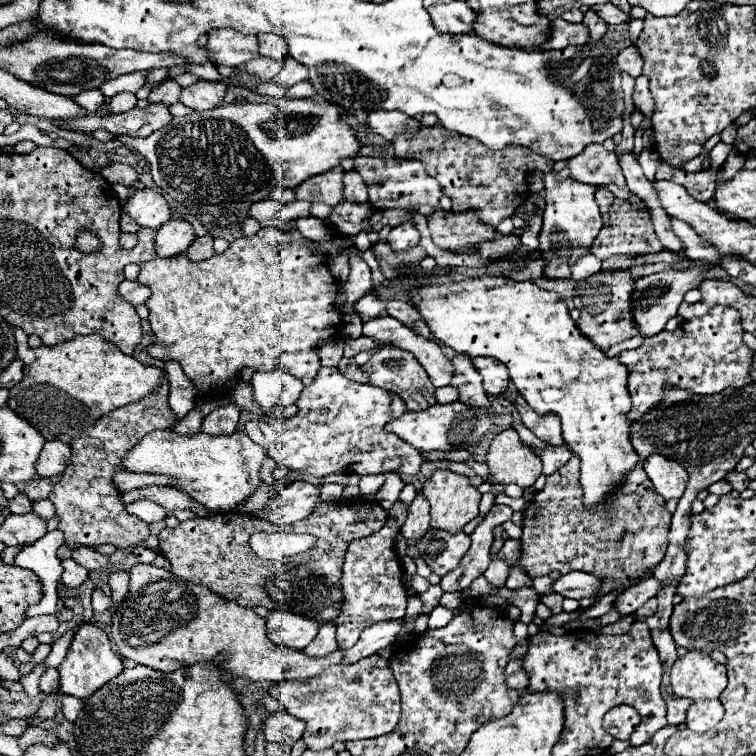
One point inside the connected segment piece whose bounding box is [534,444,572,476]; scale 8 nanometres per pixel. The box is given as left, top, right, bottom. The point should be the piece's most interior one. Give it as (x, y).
(553, 457)

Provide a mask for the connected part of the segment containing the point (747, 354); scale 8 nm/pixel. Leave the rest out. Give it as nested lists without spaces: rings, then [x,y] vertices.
[[[714,306],[708,314],[704,314],[700,318],[684,320],[674,332],[664,330],[664,332],[656,334],[654,338],[646,338],[638,348],[620,352],[618,360],[620,360],[620,364],[624,364],[628,368],[628,390],[630,390],[630,398],[632,398],[632,412],[628,414],[628,418],[634,422],[634,420],[638,420],[638,416],[644,416],[646,412],[658,408],[664,402],[664,388],[668,388],[668,386],[682,388],[682,390],[688,390],[688,392],[700,394],[700,396],[710,396],[710,394],[718,394],[730,386],[742,388],[742,386],[752,384],[750,368],[752,368],[754,352],[744,344],[742,336],[744,336],[744,328],[740,324],[738,310],[734,310],[730,306]]]

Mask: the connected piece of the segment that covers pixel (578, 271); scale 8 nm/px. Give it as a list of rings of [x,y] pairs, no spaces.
[[[584,256],[580,262],[572,266],[572,278],[574,280],[586,280],[592,274],[592,260],[590,256]]]

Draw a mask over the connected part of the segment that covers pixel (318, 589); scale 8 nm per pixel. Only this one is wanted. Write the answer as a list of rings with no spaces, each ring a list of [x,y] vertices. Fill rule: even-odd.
[[[364,498],[324,504],[324,540],[320,546],[312,548],[300,558],[300,566],[288,568],[282,562],[258,558],[252,552],[248,538],[254,532],[270,530],[270,524],[242,512],[190,518],[180,522],[176,528],[164,528],[158,534],[160,550],[168,558],[174,576],[180,576],[192,584],[202,584],[226,600],[234,600],[248,608],[264,606],[268,610],[286,610],[308,616],[318,624],[330,624],[336,622],[336,616],[340,616],[340,558],[344,564],[348,544],[356,538],[378,532],[388,518],[388,510],[384,510],[378,502],[360,500]]]

